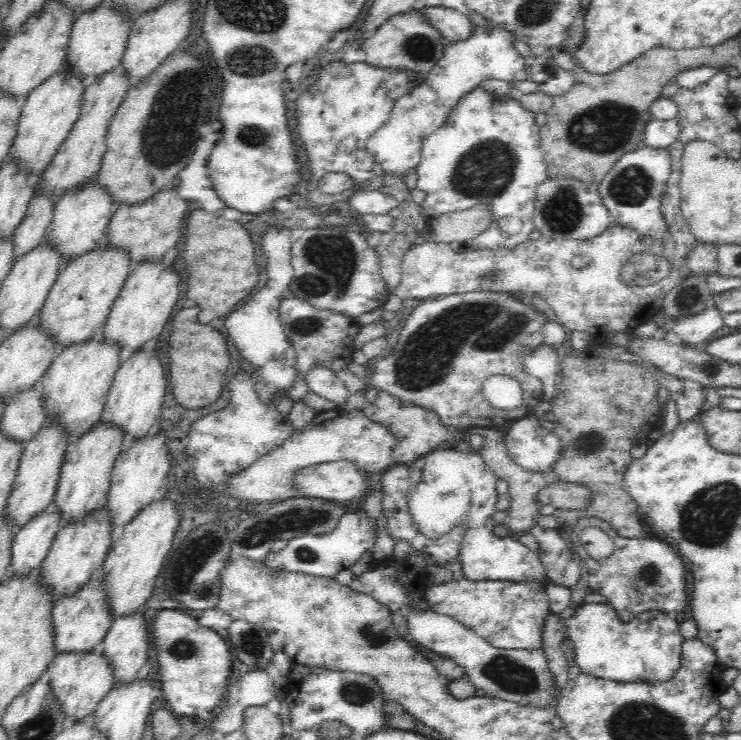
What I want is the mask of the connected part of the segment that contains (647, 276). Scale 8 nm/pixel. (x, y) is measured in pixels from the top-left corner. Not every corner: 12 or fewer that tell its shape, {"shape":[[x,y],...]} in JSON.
{"shape":[[662,256],[630,258],[620,277],[645,287],[662,279],[669,263]]}

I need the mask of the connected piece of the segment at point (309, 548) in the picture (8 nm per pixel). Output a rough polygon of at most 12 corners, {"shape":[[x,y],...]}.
{"shape":[[346,514],[261,560],[274,572],[332,577],[372,550],[376,521]]}

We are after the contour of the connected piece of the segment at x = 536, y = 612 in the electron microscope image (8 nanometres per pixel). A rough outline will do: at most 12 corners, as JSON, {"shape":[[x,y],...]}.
{"shape":[[536,578],[428,585],[430,610],[494,648],[534,652],[551,613]]}

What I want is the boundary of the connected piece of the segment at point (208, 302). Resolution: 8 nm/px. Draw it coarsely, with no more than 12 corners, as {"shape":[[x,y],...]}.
{"shape":[[186,216],[184,296],[228,316],[260,276],[238,222]]}

